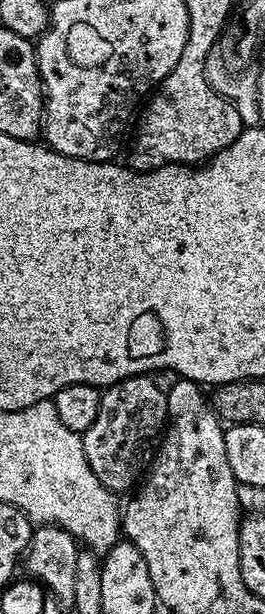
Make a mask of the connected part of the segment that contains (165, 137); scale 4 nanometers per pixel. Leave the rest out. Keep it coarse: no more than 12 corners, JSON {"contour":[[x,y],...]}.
{"contour":[[173,68],[138,117],[135,172],[204,163],[245,127],[205,68]]}

